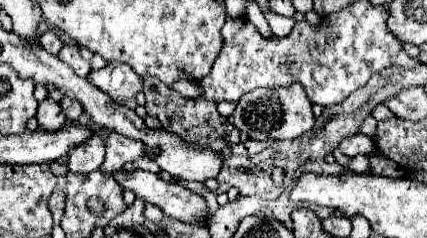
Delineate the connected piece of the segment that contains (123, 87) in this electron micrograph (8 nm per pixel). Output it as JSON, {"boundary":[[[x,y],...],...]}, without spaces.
{"boundary":[[[108,62],[102,70],[90,70],[88,80],[118,102],[134,98],[142,90],[142,78],[122,62]]]}

